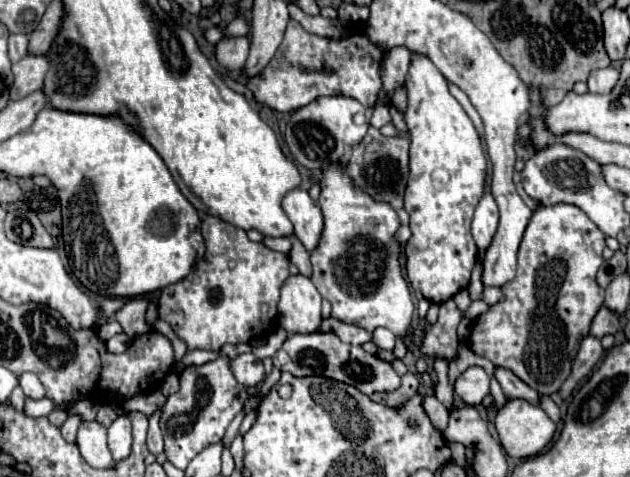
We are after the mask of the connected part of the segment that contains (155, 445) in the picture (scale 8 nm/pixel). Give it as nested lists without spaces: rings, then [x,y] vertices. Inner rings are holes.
[[[156,410],[150,418],[150,430],[148,430],[148,450],[152,454],[160,454],[164,450],[164,440],[162,440],[161,428],[158,428],[161,419],[161,411]]]

